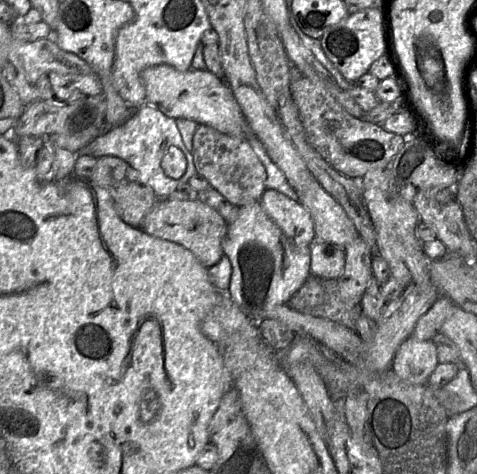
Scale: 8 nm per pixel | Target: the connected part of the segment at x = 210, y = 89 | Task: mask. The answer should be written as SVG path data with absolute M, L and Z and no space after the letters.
M160 64L144 69L140 78L146 90L145 103L166 116L174 119L190 119L231 136L247 139L249 126L232 89L226 81L207 69L190 69L182 72L170 65Z

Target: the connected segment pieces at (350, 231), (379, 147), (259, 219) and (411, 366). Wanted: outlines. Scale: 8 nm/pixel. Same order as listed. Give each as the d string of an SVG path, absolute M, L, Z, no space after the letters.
M311 179L296 189L298 201L309 211L315 231L314 242L335 244L345 249L358 233L341 204Z
M299 77L290 82L290 92L310 145L335 170L351 178L387 167L405 142L401 135L388 132L380 124L347 113L318 78Z
M259 201L239 207L236 220L227 225L222 249L232 267L229 288L225 293L256 324L265 318L268 310L276 305L285 304L311 275L310 246L300 248L294 245L264 212Z
M409 336L399 347L391 362L391 370L403 381L426 385L439 361L431 340L417 340Z

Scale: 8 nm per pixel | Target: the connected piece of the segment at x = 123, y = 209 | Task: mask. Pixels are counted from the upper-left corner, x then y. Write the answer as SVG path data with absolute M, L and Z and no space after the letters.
M115 156L97 158L89 181L109 193L121 220L134 228L140 227L145 215L159 199L151 187L141 182L138 172L131 165Z

